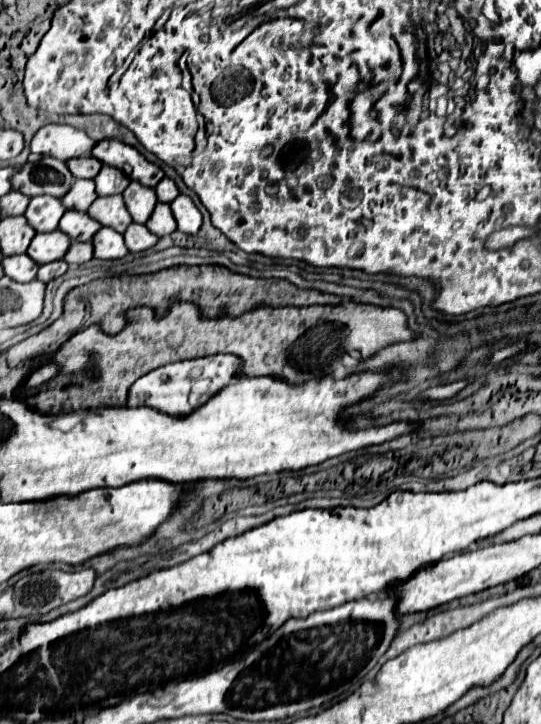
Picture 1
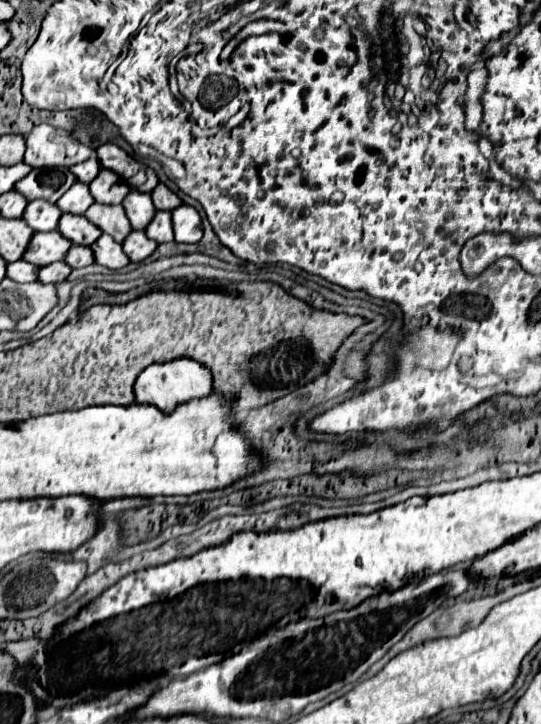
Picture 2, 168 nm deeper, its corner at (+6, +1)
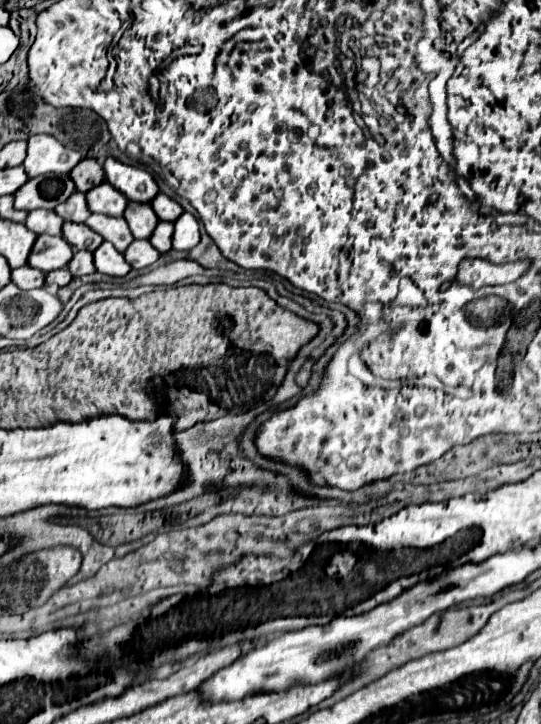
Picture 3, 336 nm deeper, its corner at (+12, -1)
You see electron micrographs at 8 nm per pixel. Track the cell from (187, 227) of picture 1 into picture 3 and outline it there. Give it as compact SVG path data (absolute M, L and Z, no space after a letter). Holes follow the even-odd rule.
M182 213L176 221L174 221L174 249L176 251L190 251L192 247L196 247L200 243L200 227L198 221L192 213Z

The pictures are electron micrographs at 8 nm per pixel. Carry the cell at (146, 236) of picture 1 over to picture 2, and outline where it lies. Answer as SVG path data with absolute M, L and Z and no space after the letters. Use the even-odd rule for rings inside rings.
M130 231L122 247L124 247L124 253L130 257L130 261L138 263L138 261L144 261L148 255L152 255L158 243L148 239L144 231Z

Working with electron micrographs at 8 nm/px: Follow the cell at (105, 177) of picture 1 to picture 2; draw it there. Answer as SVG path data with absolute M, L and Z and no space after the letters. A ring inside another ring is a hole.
M102 169L98 173L98 177L90 183L90 193L92 193L94 201L104 203L104 205L122 203L122 199L128 195L128 191L130 191L128 183L110 169Z

